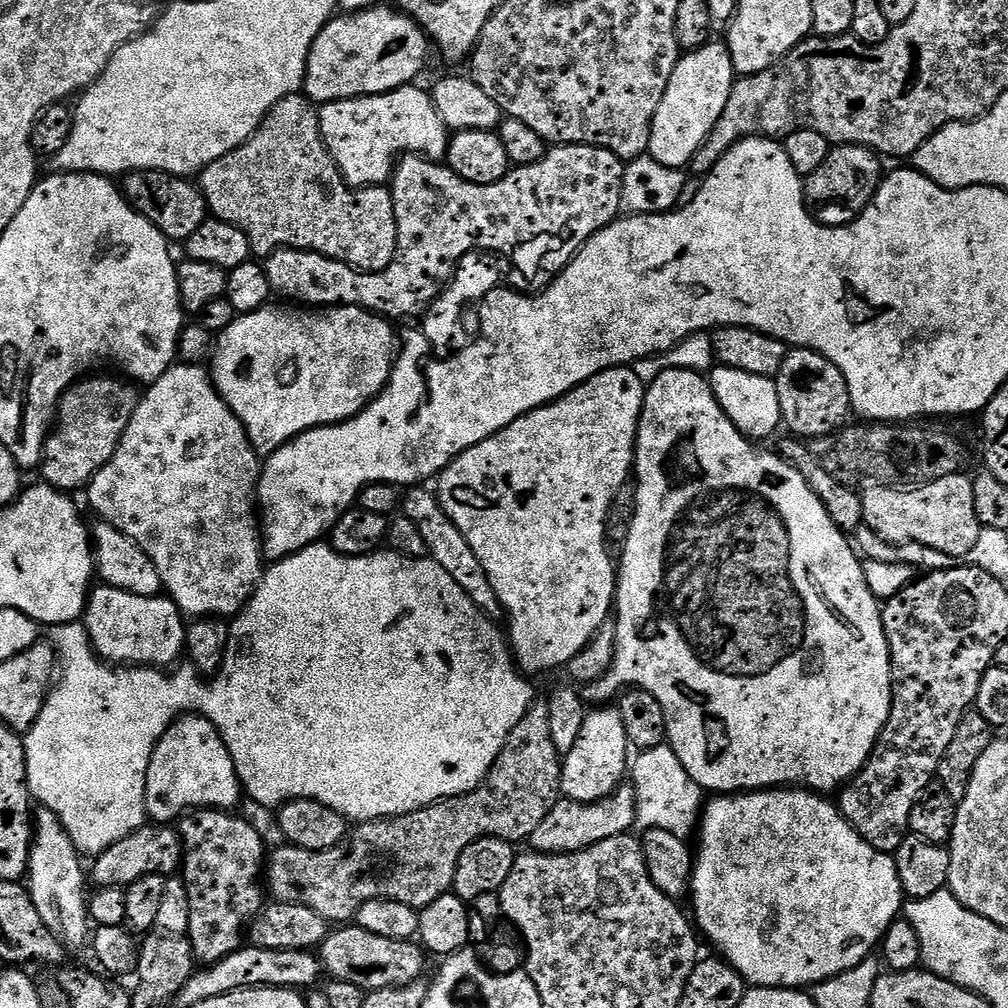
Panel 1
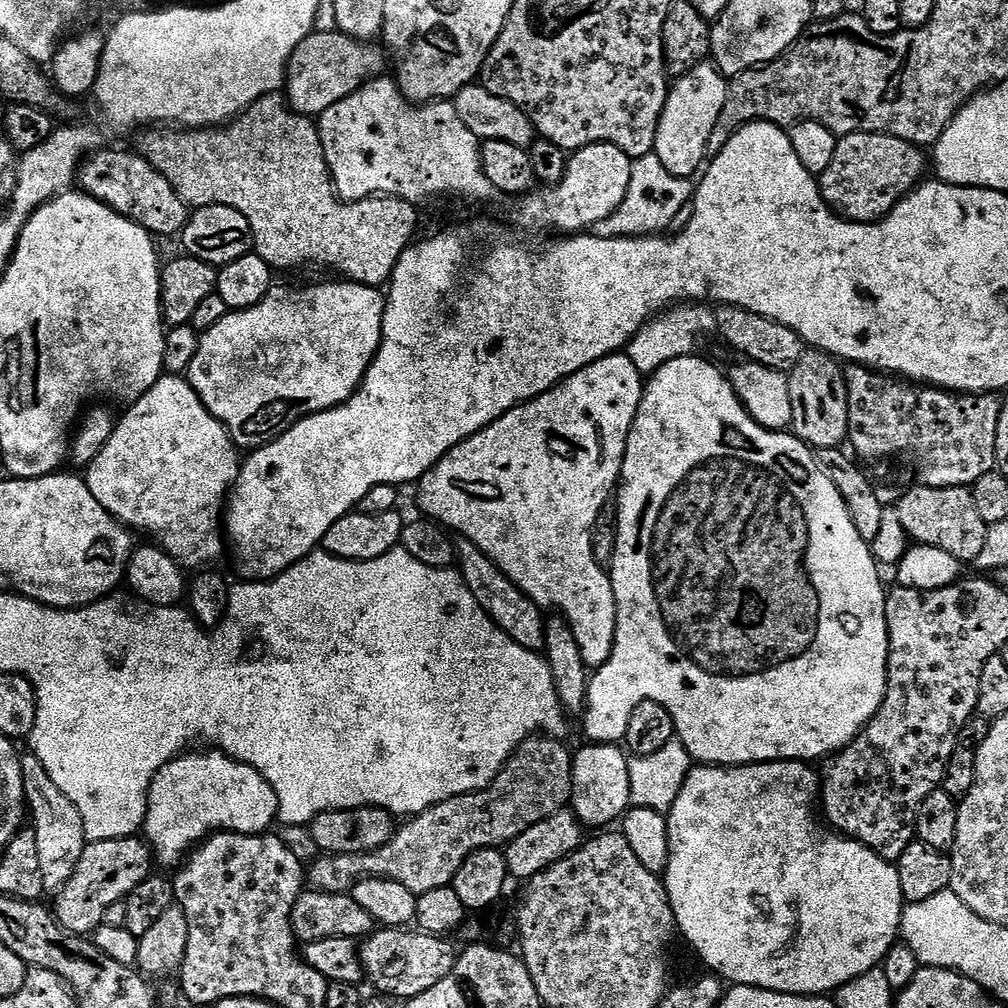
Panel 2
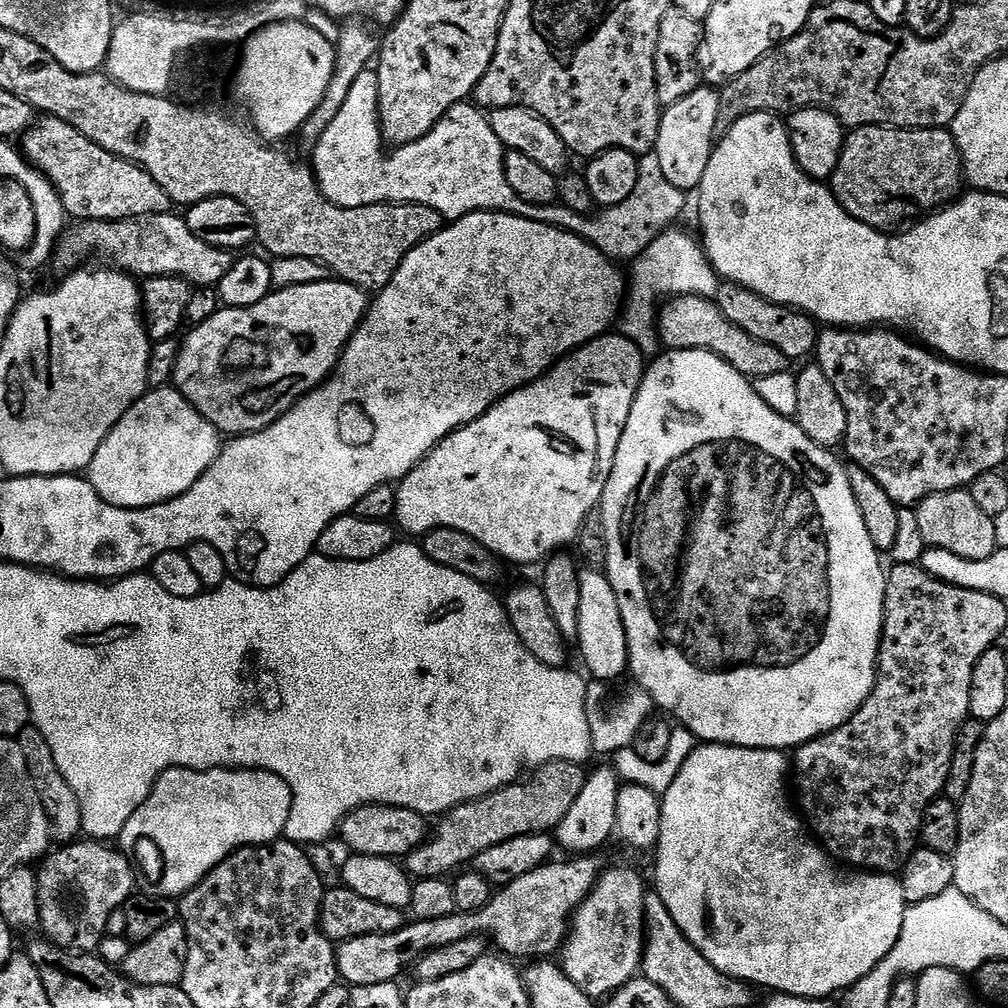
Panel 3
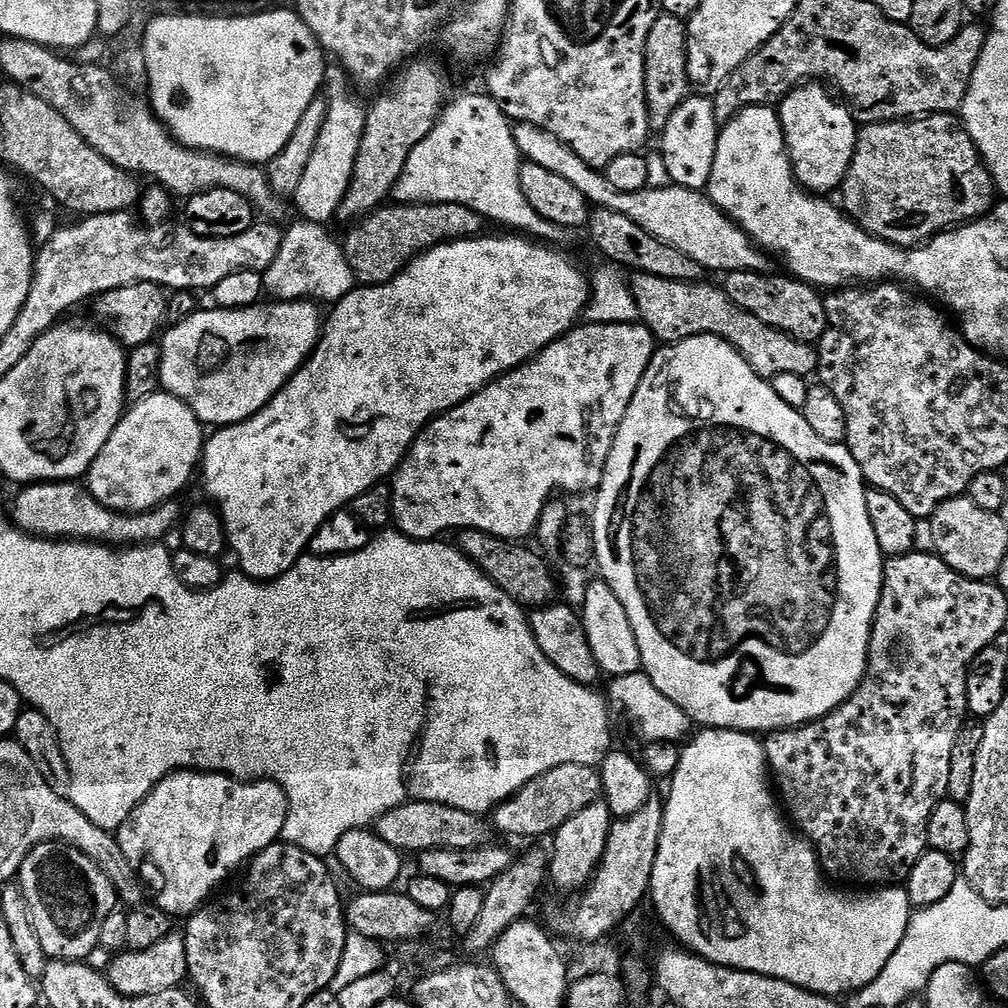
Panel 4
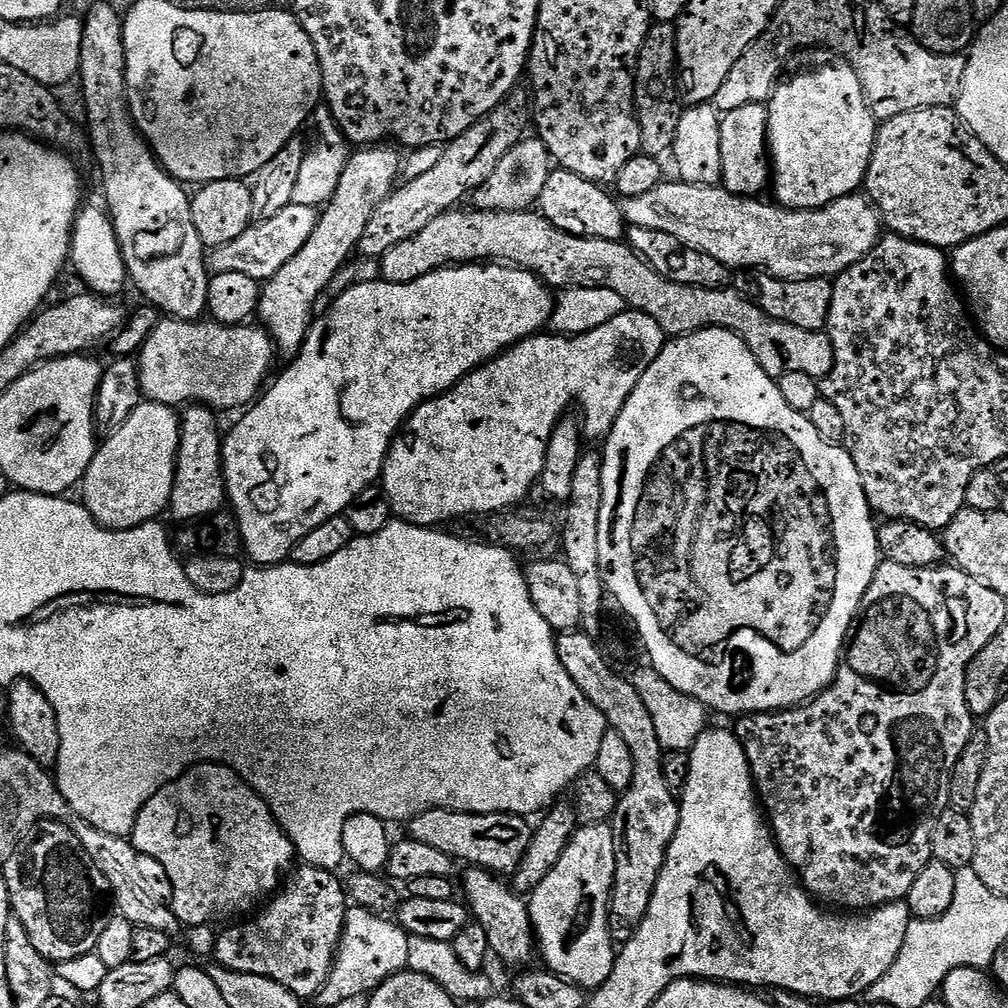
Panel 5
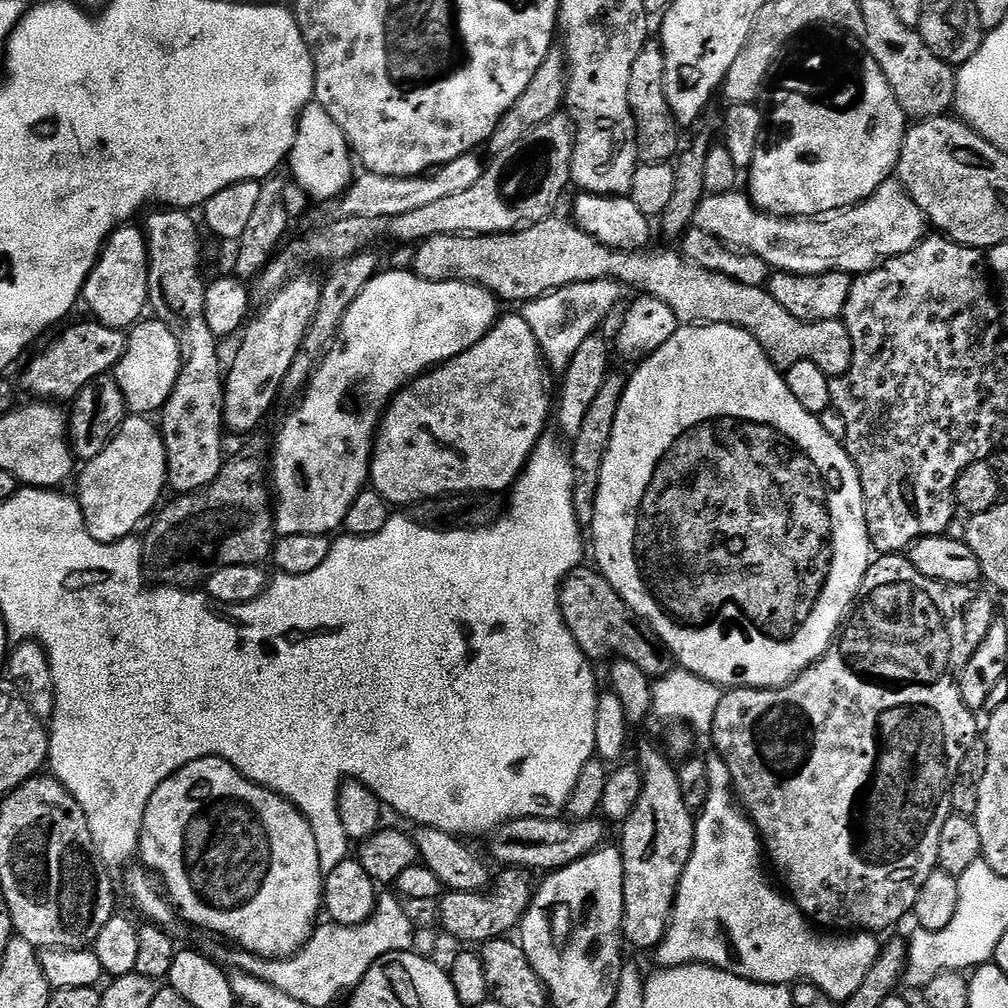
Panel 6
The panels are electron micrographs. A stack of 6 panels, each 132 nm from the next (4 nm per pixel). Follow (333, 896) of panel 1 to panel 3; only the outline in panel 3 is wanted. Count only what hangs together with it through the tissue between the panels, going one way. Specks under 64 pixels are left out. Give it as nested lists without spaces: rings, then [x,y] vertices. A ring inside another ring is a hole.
[[[552,760],[517,783],[507,784],[505,788],[500,788],[497,792],[459,804],[437,823],[441,823],[437,828],[435,825],[431,829],[428,839],[406,857],[406,871],[409,877],[416,880],[425,880],[435,876],[444,878],[449,875],[447,872],[455,873],[461,866],[471,865],[475,861],[476,853],[490,850],[490,846],[498,846],[510,838],[522,838],[522,834],[551,833],[564,821],[566,814],[570,814],[570,806],[578,802],[578,794],[582,794],[582,786],[586,779],[585,769],[582,769],[580,764],[571,764],[565,760]]]

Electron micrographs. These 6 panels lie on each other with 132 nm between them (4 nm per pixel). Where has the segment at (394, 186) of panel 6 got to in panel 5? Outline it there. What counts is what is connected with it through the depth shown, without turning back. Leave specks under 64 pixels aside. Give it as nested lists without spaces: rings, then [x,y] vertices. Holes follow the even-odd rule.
[[[293,203],[278,210],[274,218],[255,221],[239,238],[234,238],[234,242],[211,249],[211,271],[215,274],[246,274],[246,278],[261,282],[270,279],[290,262],[290,258],[294,258],[294,254],[298,254],[298,250],[302,250],[302,246],[306,246],[310,234],[314,234],[317,215],[317,209]]]

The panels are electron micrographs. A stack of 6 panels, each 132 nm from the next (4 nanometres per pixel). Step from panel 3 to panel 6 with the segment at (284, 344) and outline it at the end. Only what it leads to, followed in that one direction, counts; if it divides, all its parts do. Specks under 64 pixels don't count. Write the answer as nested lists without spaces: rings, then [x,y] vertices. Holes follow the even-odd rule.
[[[155,318],[141,319],[127,333],[127,338],[126,354],[122,354],[120,363],[114,369],[116,381],[124,395],[124,403],[136,414],[159,413],[170,398],[180,373],[178,342],[164,323]]]

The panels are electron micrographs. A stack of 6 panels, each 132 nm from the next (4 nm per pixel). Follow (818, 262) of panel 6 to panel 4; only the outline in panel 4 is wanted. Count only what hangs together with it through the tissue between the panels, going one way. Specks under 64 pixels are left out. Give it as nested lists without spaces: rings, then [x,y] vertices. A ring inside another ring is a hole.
[[[516,124],[512,133],[514,142],[518,142],[521,157],[527,163],[537,164],[566,178],[566,182],[571,182],[576,189],[582,190],[589,205],[626,214],[626,218],[630,218],[630,222],[635,222],[637,226],[642,226],[646,234],[674,246],[674,250],[686,254],[686,258],[694,258],[694,262],[701,264],[709,273],[769,271],[769,257],[703,191],[695,192],[689,188],[669,186],[646,187],[637,192],[619,192],[614,190],[614,186],[610,186],[601,169],[591,168],[586,162],[582,162],[582,158],[578,158],[578,154],[574,154],[574,150],[566,146],[566,142],[554,138],[554,134],[546,134],[546,130],[529,124]]]

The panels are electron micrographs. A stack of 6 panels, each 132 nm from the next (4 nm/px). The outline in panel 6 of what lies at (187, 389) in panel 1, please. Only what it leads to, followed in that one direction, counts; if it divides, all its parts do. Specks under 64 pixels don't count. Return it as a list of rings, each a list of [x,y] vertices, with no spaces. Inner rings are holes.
[[[140,414],[129,415],[106,450],[83,465],[78,499],[88,533],[98,542],[113,544],[115,540],[129,539],[135,533],[132,531],[157,511],[160,495],[166,492],[168,463],[164,438],[159,427],[148,420],[151,419]]]

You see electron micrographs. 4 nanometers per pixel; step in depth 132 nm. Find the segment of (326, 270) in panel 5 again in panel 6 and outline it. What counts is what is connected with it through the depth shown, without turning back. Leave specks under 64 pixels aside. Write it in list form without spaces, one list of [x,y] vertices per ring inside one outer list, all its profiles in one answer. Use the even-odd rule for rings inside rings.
[[[296,274],[285,280],[267,300],[259,305],[260,309],[257,312],[255,309],[254,315],[242,329],[236,357],[233,358],[229,368],[227,365],[224,376],[224,427],[229,433],[254,431],[263,422],[264,415],[275,406],[276,399],[282,396],[284,379],[286,374],[290,374],[290,366],[294,366],[294,358],[304,346],[304,339],[310,330],[310,322],[314,314],[318,314],[320,301],[321,281],[315,280],[312,276],[300,275],[304,274]]]

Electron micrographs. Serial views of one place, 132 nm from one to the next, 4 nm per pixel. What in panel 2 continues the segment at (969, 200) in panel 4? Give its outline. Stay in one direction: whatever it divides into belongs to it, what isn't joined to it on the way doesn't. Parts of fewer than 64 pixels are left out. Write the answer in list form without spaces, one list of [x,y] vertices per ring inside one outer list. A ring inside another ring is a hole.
[[[855,132],[839,137],[834,150],[834,162],[830,162],[830,166],[826,166],[826,170],[818,178],[822,198],[833,212],[846,220],[854,220],[857,224],[871,224],[882,220],[901,198],[925,179],[924,152],[921,145],[911,144],[897,136],[888,136],[885,132]]]

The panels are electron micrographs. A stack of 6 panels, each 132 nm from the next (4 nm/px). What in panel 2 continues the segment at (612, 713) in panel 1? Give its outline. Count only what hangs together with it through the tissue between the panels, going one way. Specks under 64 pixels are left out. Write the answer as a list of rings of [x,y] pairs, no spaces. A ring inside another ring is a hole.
[[[589,743],[588,748],[578,751],[572,757],[572,799],[571,811],[575,812],[581,824],[588,830],[604,830],[621,819],[628,811],[630,798],[629,753],[615,744]]]

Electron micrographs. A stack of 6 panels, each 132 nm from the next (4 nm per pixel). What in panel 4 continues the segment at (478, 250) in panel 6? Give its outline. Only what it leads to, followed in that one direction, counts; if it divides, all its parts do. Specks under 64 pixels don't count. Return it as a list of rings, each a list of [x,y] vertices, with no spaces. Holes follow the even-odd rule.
[[[397,204],[381,206],[355,225],[348,236],[346,253],[361,285],[389,284],[418,256],[452,240],[471,240],[481,235],[486,220],[461,204]],[[645,272],[635,273],[631,277],[630,283],[634,294],[634,302],[638,306],[639,323],[651,330],[653,336],[661,345],[677,344],[686,338],[694,338],[695,336],[717,336],[725,340],[730,346],[737,348],[742,354],[742,358],[746,358],[748,365],[763,380],[769,382],[778,374],[798,374],[808,378],[811,377],[811,372],[813,375],[820,367],[820,354],[813,345],[798,342],[794,338],[790,338],[788,334],[782,334],[778,330],[766,326],[766,322],[754,318],[754,314],[742,310],[742,306],[730,302],[730,298],[724,292],[723,287],[716,285],[715,288],[714,285],[708,284],[709,282],[687,284],[677,280],[658,278],[654,274],[646,274]]]

